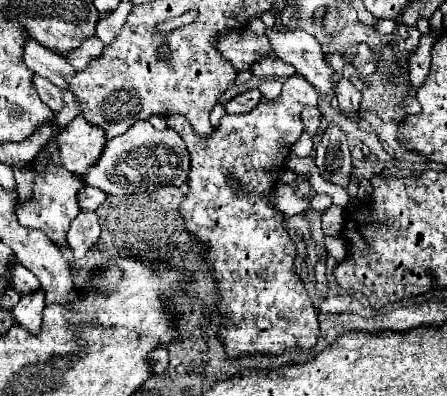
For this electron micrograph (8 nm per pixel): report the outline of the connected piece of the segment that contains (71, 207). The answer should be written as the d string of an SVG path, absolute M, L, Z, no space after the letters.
M49 164L47 172L43 176L35 174L33 198L29 202L21 204L16 211L19 222L33 226L33 228L41 228L55 244L65 244L69 224L79 214L79 204L77 204L79 188L83 188L83 182L75 174L71 174L67 168L57 168L57 166Z

